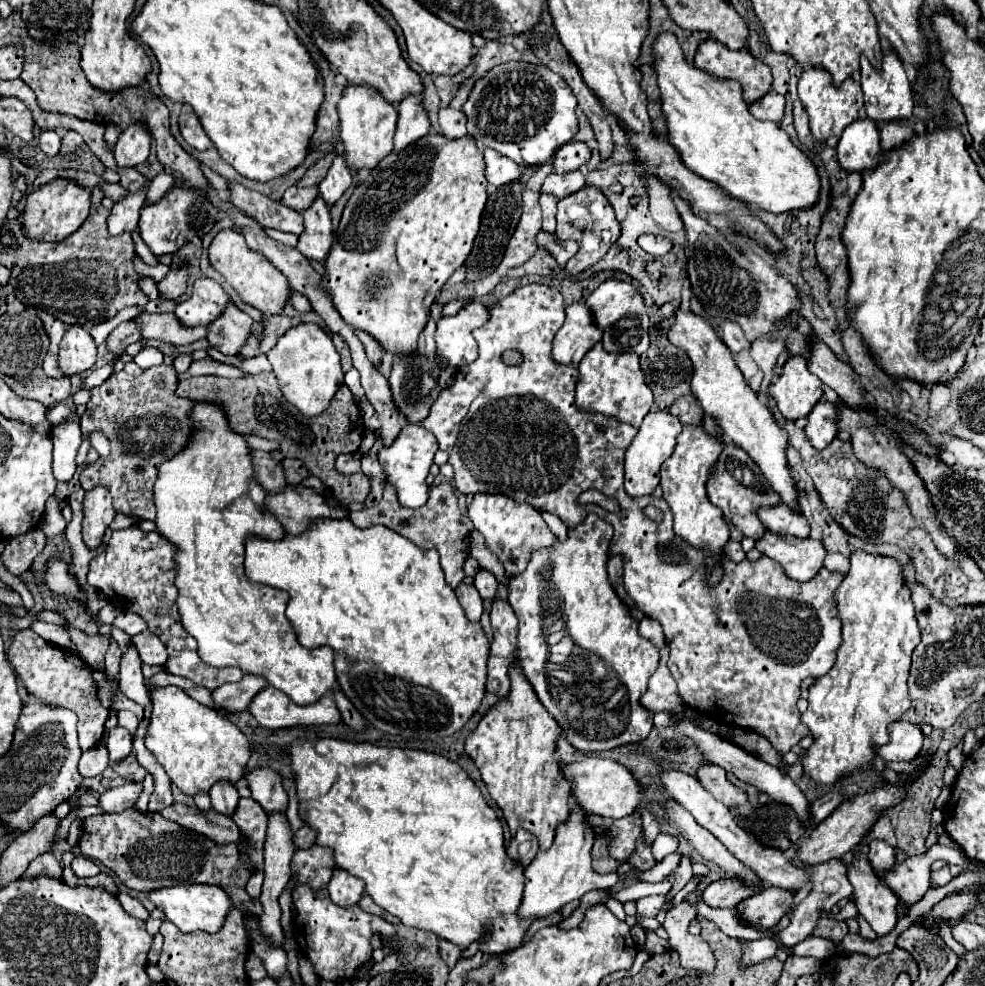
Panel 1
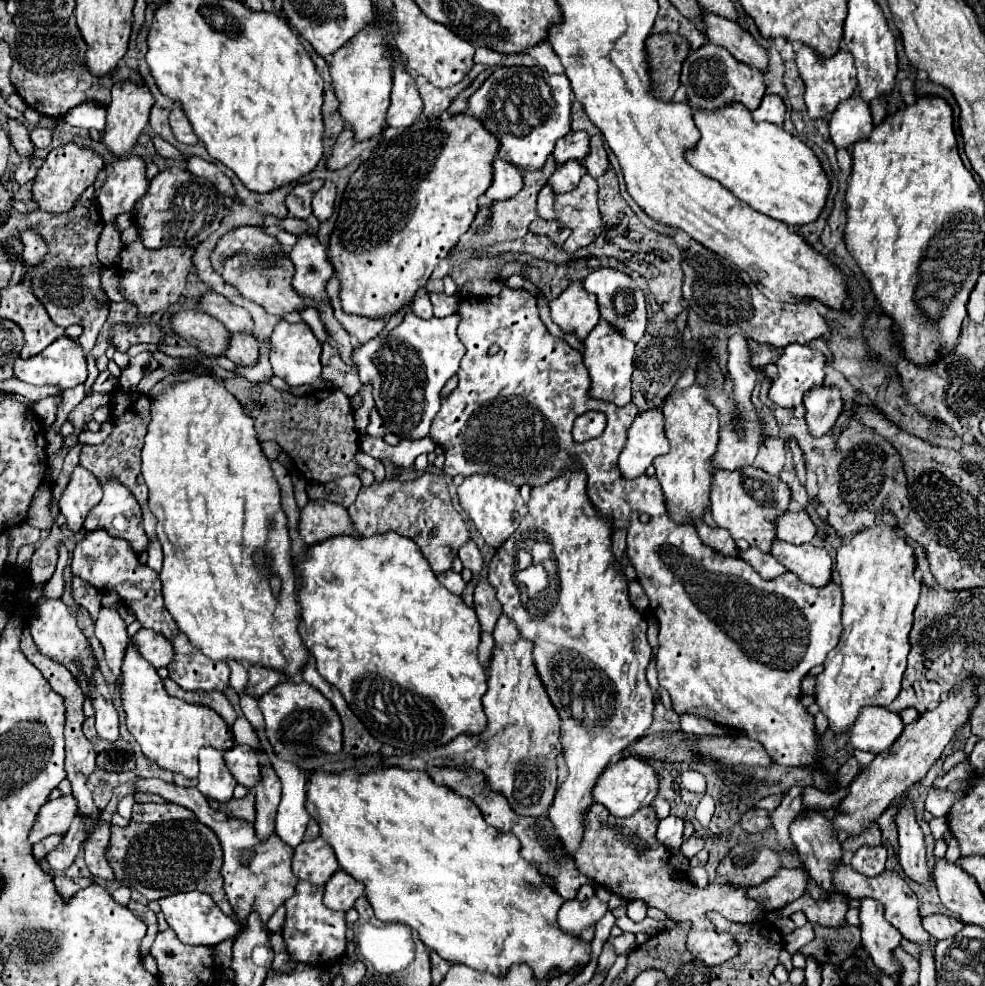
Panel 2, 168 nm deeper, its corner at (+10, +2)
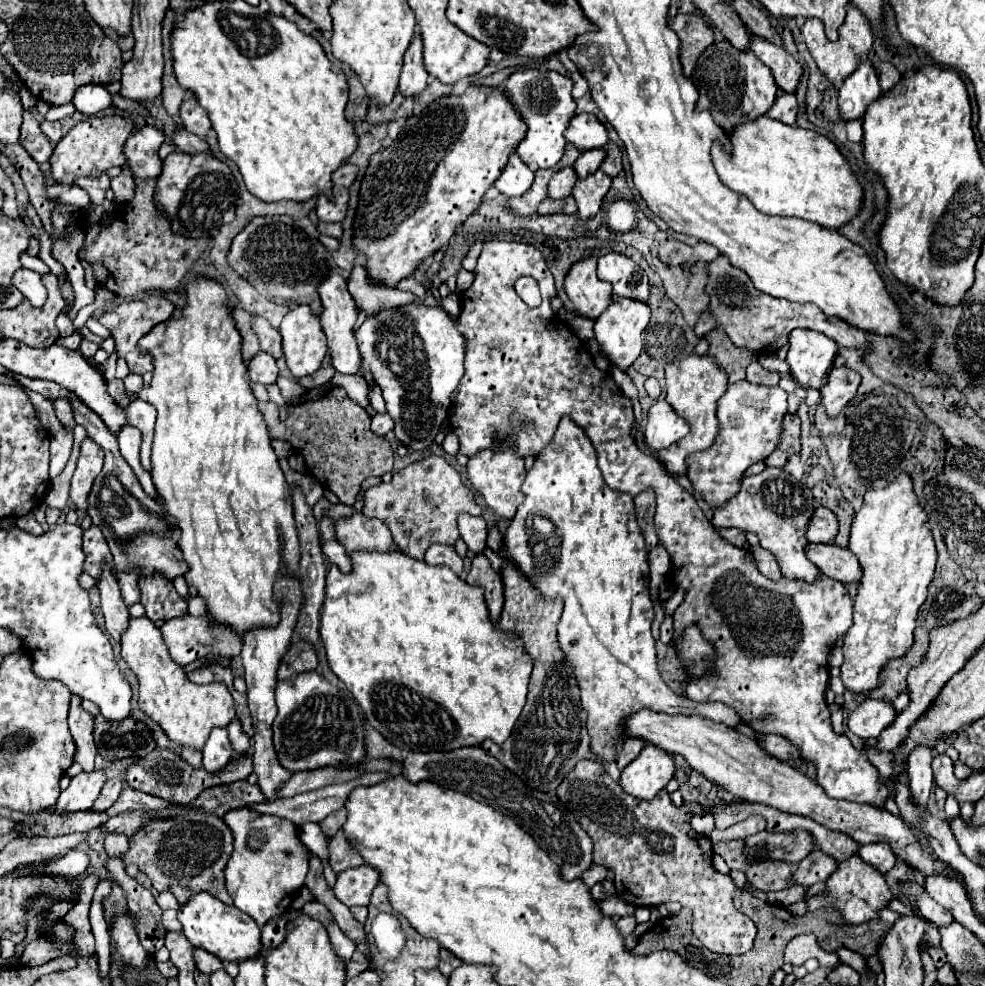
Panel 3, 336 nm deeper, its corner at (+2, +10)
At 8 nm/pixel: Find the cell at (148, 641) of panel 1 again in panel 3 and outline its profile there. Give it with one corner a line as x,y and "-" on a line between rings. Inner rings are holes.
207,612
205,616
181,616
181,618
171,618
161,626
163,632
163,640
173,656
173,660
177,664
191,664
197,658
203,658
207,654
213,656
223,656
223,658
235,658
241,652
241,638
235,636
231,632
231,628
223,628
223,624
215,624
215,620
211,620
211,612

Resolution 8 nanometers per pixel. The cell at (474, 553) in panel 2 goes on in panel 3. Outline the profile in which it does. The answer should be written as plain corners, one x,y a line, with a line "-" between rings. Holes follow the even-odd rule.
459,514
459,534
465,540
467,548
473,550
475,554
479,554
485,548
485,540
487,540
487,524
483,518
471,516
471,514

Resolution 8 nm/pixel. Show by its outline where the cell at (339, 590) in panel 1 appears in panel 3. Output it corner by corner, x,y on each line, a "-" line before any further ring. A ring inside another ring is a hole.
353,552
353,572
343,574
339,568
329,566
327,574
327,598
323,604
323,616
321,616
321,640
327,652
327,662
333,674
345,684
345,688
353,694
353,698
359,702
359,706
365,712
367,722
391,744
405,752
451,752
455,748
465,746
481,746
485,740
493,740
495,744
503,744
509,734
513,732
513,726
525,706
527,696
527,684
531,676
531,658
527,656
527,650
523,648
521,636
515,636
511,632
497,630
495,624
489,618
489,610
485,604
485,590
479,586
471,586
465,580
461,580
455,572
451,572
447,566
429,566
423,560
413,560
411,556
403,552

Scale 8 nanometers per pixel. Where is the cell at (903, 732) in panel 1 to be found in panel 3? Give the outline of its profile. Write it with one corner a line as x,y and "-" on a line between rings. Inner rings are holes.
867,698
851,712
847,726
853,734
857,734
863,740
877,738
895,720
895,716
897,712
889,702

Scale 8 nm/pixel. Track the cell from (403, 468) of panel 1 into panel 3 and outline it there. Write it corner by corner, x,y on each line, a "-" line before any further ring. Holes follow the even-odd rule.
375,412
373,422
371,422
371,428
373,428
373,432
375,432
375,434
385,436
387,432
391,432
391,430
393,430
393,420
391,420
391,416
389,416
387,412
385,412
385,414

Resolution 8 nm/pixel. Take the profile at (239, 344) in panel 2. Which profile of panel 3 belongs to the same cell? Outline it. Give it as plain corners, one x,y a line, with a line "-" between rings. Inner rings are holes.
259,352
251,362
247,362
247,368
249,368
253,384
269,386
269,384
277,382
277,364
265,352

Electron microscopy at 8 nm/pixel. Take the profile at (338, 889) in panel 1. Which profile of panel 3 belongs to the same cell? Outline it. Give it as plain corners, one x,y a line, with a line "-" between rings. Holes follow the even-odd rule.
359,866
343,870
337,876
335,896
347,906
367,906
373,888
379,884
379,872
371,866

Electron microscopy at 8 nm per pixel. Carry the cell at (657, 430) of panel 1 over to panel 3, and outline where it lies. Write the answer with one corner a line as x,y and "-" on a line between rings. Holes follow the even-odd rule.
657,400
649,408
647,426
645,426
645,442
653,450
663,450
689,434
689,424
683,416
679,416
665,400

